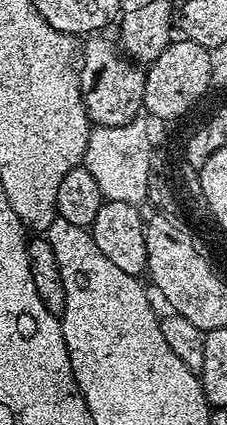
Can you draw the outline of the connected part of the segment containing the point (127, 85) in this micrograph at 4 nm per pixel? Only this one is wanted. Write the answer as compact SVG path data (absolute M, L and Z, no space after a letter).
M91 37L81 47L81 62L78 64L79 87L83 91L83 104L92 124L125 125L143 111L145 97L145 71L138 63L132 63L114 42L103 37Z

